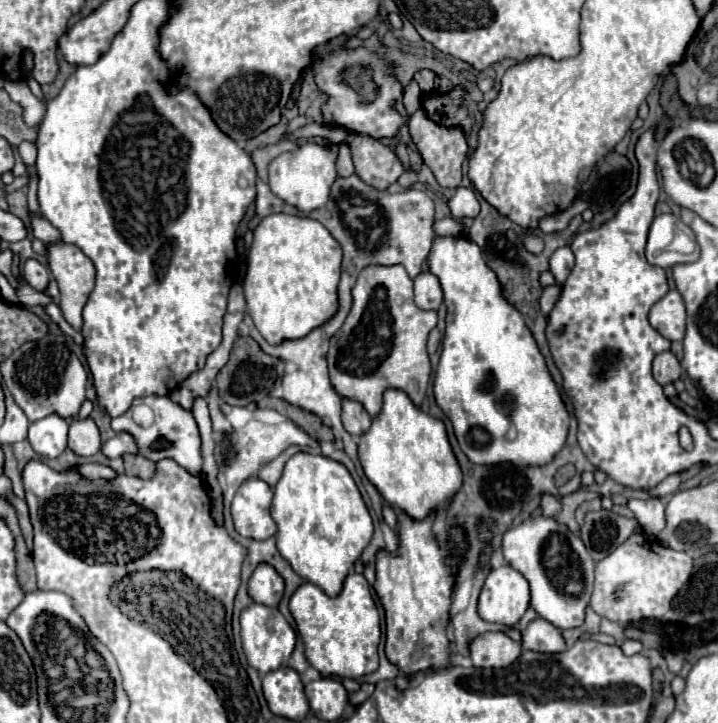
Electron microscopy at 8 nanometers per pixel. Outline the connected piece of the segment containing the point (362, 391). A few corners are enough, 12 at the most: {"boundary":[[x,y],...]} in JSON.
{"boundary":[[368,266],[330,338],[338,396],[420,406],[436,312],[402,266]]}

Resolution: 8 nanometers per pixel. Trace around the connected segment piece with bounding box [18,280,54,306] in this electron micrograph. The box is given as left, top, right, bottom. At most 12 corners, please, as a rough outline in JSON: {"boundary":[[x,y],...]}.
{"boundary":[[20,280],[18,298],[24,306],[54,302],[44,292],[32,290]]}

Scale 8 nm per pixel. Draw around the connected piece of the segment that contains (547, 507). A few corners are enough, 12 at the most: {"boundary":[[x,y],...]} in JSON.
{"boundary":[[544,494],[540,498],[542,516],[550,518],[560,510],[560,500]]}

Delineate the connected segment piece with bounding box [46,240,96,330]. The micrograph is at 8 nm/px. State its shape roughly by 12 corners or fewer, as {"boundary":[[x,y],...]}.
{"boundary":[[46,244],[62,314],[76,330],[96,280],[78,246]]}

